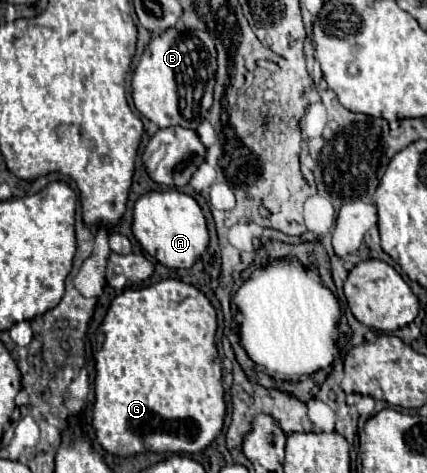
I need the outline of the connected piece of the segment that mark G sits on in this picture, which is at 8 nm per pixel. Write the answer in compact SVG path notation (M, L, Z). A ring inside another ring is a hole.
M167 278L159 280L155 284L149 284L145 288L125 288L109 306L107 316L101 324L101 332L105 334L103 344L95 350L95 368L97 368L97 378L95 378L95 404L93 404L93 428L97 432L99 444L117 456L133 456L139 452L181 452L181 454L193 454L203 450L207 444L215 440L215 436L223 428L223 418L225 418L225 390L221 384L221 362L215 346L215 332L217 332L217 316L215 308L211 306L209 298L197 290L195 286L181 282L177 278Z

